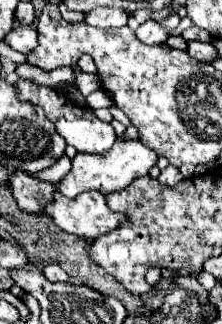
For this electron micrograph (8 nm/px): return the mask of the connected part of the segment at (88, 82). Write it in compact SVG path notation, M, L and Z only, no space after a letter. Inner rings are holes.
M75 70L75 73L75 83L84 96L88 96L92 91L101 88L100 78L97 74L85 73L80 70Z

